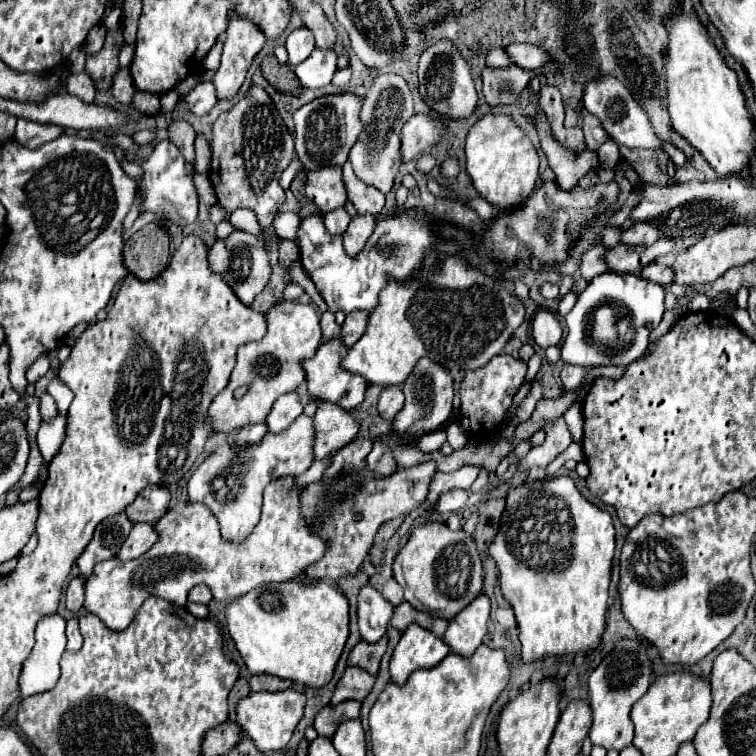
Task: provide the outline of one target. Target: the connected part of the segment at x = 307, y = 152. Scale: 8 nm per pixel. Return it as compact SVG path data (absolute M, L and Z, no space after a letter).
M334 94L316 98L294 112L296 124L296 156L306 170L320 170L324 166L342 166L348 160L348 152L362 132L358 118L362 100L354 94Z

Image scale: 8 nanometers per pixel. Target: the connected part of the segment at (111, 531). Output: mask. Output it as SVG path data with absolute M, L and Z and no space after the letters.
M124 512L106 518L96 528L90 544L86 546L86 550L78 558L80 572L84 576L90 576L92 570L94 570L94 564L98 564L100 560L114 558L118 554L118 550L122 548L122 544L126 542L130 528L132 528L132 524L130 524L130 520L126 518Z

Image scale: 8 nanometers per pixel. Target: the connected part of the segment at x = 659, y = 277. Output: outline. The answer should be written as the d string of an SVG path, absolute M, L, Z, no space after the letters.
M652 262L652 264L644 266L644 268L640 270L640 276L646 278L646 280L650 280L650 282L658 282L658 284L662 284L662 286L674 282L674 272L672 272L672 268L670 268L670 266L664 266L664 264L660 264L660 262Z

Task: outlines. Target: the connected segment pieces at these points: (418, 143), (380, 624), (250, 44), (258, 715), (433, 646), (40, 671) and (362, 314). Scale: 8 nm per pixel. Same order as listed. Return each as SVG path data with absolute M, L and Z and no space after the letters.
M424 114L412 116L404 128L402 128L402 160L410 162L416 160L428 146L432 146L434 142L438 142L442 138L442 134L446 132L444 126L438 126L434 120L430 120Z
M362 586L358 594L358 626L366 642L378 642L390 624L394 606L374 586Z
M230 16L228 38L222 50L222 62L212 78L218 100L232 100L238 94L246 80L248 68L256 54L262 50L264 42L266 38L262 30L258 30L258 26L238 16Z
M294 688L282 692L252 692L250 696L238 702L238 724L256 742L258 750L270 754L282 750L290 742L296 724L304 714L304 704L306 704L304 692Z
M410 624L392 654L390 662L392 682L404 684L414 670L436 666L438 662L444 660L448 652L450 646L446 646L446 642L438 638L434 632L418 624Z
M58 614L42 618L36 628L36 646L20 674L22 698L48 692L60 678L60 656L66 648L66 620Z
M354 310L354 312L346 314L346 322L342 324L342 340L348 348L354 346L360 340L360 336L366 332L368 316L370 314L366 310Z

